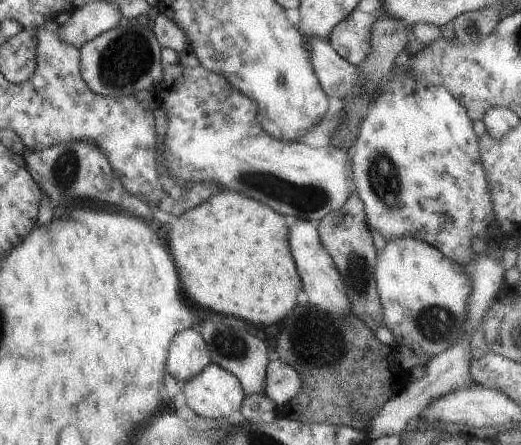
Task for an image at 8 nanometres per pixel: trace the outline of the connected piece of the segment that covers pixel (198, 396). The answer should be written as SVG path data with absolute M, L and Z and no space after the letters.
M213 362L180 385L189 412L202 418L235 418L245 397L239 380Z

